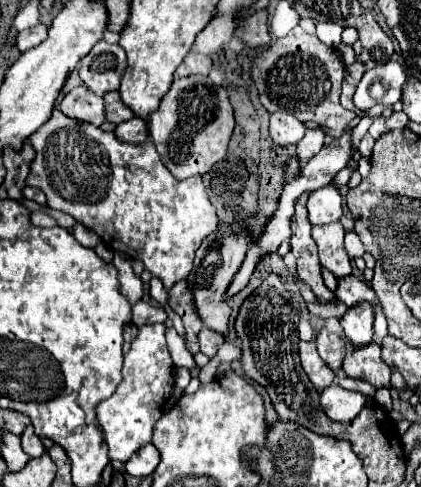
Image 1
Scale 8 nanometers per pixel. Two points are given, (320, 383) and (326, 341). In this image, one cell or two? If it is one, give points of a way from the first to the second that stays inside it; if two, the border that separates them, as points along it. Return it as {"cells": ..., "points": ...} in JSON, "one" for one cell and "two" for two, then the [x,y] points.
{"cells":"two","points":[[315,340],[319,356],[335,373]]}

